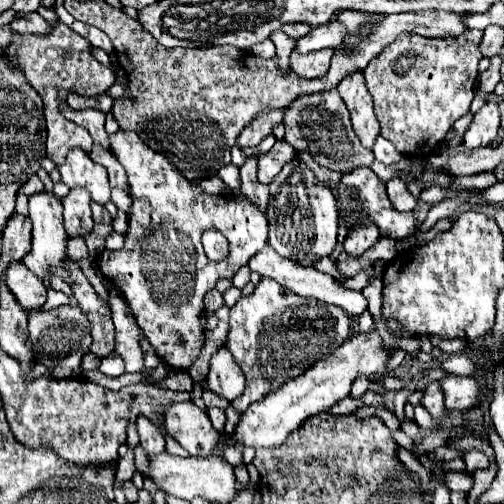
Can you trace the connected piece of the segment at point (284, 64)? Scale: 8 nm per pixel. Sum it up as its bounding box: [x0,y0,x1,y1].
[272,30,294,76]

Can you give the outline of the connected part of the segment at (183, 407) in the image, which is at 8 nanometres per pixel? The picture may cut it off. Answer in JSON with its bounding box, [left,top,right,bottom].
[164,402,224,456]

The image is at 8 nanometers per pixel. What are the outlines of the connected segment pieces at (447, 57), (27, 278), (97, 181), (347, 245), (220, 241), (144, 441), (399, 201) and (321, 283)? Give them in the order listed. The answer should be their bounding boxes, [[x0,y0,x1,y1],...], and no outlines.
[[366,29,483,160],[4,262,46,310],[58,148,110,204],[344,222,380,256],[202,232,228,260],[136,416,164,454],[386,178,416,212],[248,244,368,316]]

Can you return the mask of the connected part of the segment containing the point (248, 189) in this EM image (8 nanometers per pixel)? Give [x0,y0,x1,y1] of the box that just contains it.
[240,156,270,208]

